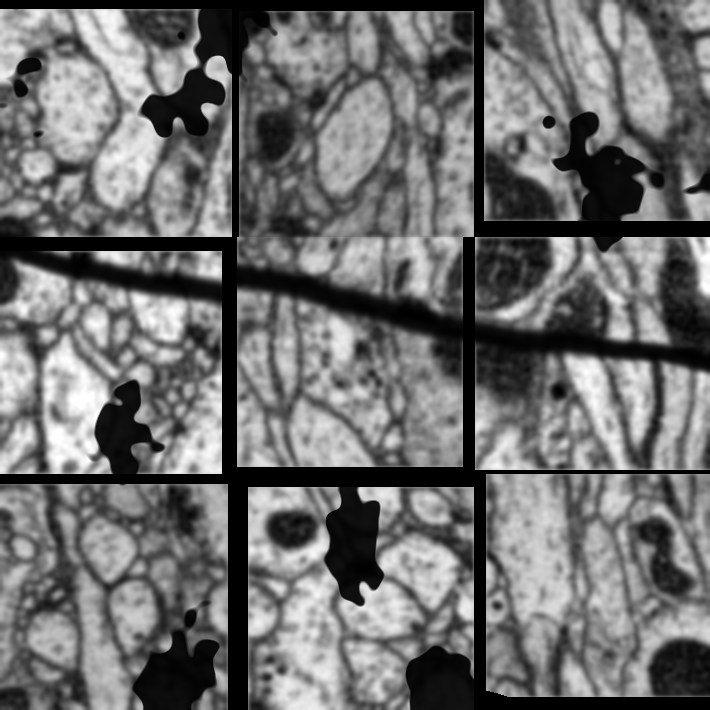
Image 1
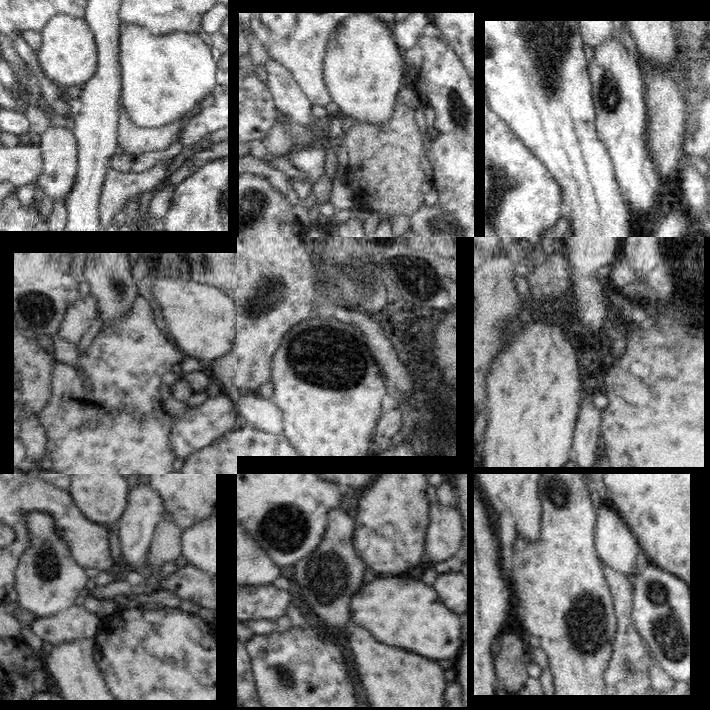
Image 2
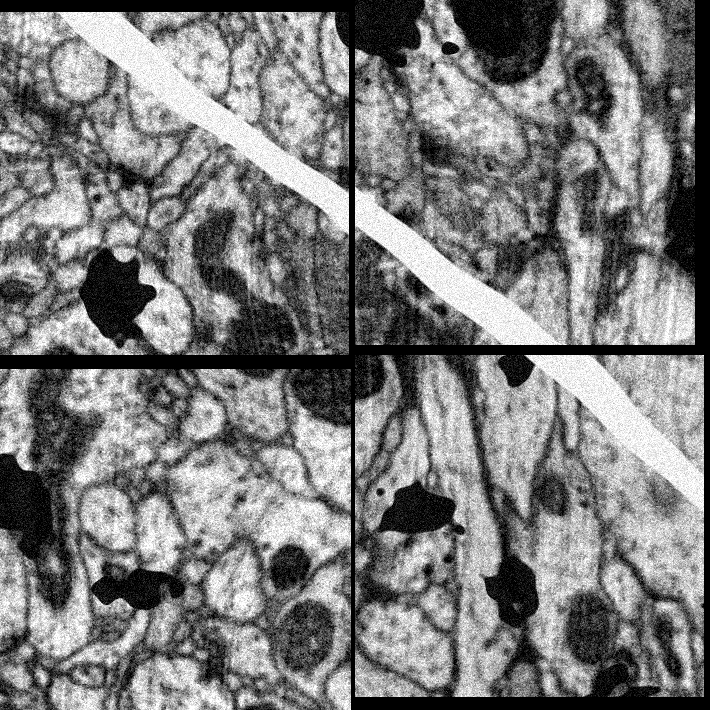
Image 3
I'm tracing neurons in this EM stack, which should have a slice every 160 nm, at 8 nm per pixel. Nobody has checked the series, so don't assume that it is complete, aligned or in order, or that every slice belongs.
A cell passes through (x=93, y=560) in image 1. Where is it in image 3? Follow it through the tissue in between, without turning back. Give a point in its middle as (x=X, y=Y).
(x=109, y=516)

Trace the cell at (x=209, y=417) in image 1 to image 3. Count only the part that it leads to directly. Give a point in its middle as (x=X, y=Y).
(x=225, y=498)

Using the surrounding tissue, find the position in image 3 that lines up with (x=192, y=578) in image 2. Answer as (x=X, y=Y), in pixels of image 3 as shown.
(x=195, y=630)

